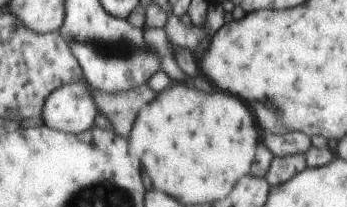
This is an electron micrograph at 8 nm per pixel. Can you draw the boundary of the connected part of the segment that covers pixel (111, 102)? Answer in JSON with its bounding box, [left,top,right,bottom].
[82,80,156,137]

